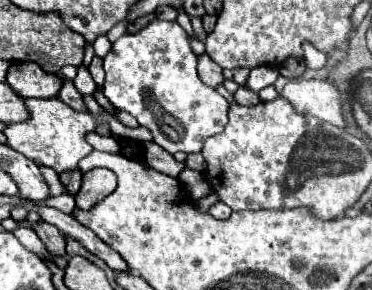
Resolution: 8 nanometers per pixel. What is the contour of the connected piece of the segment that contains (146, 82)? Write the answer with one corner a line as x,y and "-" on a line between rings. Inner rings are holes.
150,20
136,34
122,34
104,58
104,96
148,128
166,152
200,152
206,138
226,126
228,102
196,74
196,54
178,22

